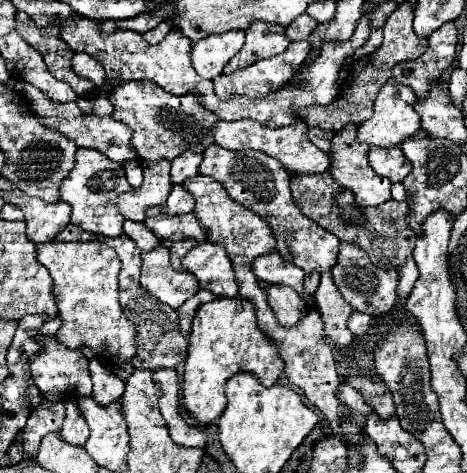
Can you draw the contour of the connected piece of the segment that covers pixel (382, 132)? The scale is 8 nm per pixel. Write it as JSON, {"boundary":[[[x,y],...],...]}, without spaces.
{"boundary":[[[388,79],[374,103],[374,115],[358,127],[356,141],[366,145],[376,145],[376,147],[400,145],[404,139],[412,137],[420,129],[420,115],[414,111],[414,103],[416,103],[416,95],[412,93],[412,89],[408,89],[406,85],[400,85],[398,81]]]}

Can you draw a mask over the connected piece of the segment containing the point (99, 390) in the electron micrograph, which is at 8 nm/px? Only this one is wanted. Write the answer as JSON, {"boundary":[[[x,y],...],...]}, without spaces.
{"boundary":[[[102,357],[90,359],[90,377],[94,383],[94,399],[102,405],[108,405],[112,401],[118,401],[124,393],[124,381],[118,379]]]}

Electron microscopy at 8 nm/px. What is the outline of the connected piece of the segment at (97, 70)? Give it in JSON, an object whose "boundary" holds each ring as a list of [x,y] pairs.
{"boundary":[[[74,53],[72,69],[74,69],[76,75],[90,79],[94,83],[94,87],[100,87],[106,79],[104,77],[104,67],[94,57],[88,57],[86,53]]]}

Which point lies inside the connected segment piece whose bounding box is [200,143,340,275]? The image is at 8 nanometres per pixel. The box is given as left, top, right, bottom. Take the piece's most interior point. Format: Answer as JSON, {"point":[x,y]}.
{"point":[258,182]}

